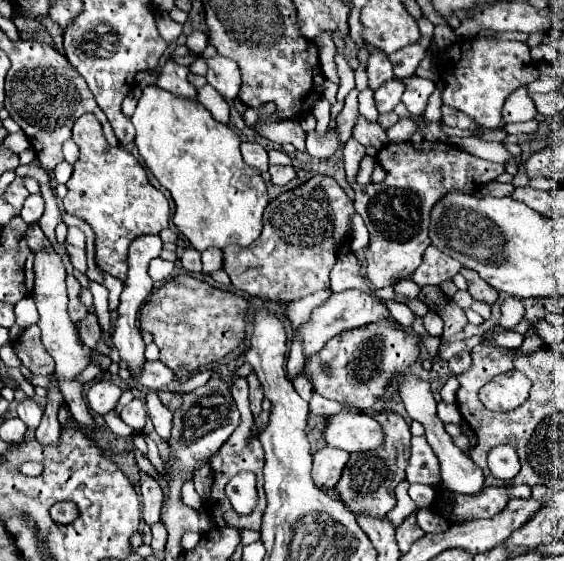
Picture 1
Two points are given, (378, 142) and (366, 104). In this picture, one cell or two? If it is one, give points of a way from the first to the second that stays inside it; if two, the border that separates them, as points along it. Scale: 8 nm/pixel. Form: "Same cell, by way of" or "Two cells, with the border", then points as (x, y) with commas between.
Two cells, with the border (360, 116), (363, 116), (364, 120), (367, 120), (368, 122), (378, 122)

